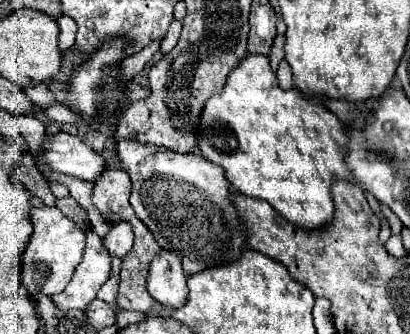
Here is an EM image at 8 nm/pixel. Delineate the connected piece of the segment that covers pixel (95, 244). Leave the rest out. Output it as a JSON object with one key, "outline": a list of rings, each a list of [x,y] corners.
{"outline":[[[87,229],[87,241],[83,259],[75,269],[75,275],[65,291],[51,297],[57,309],[71,311],[71,309],[85,309],[97,295],[99,287],[109,279],[111,271],[111,257],[103,247],[99,235]]]}

